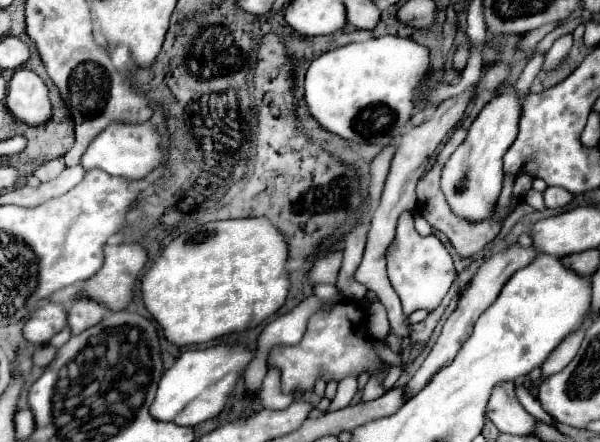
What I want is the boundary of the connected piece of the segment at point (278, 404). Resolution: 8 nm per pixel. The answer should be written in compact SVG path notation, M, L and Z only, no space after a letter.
M267 370L267 376L263 380L261 390L261 406L267 410L283 410L295 400L293 394L281 394L281 382L279 382L279 370Z

